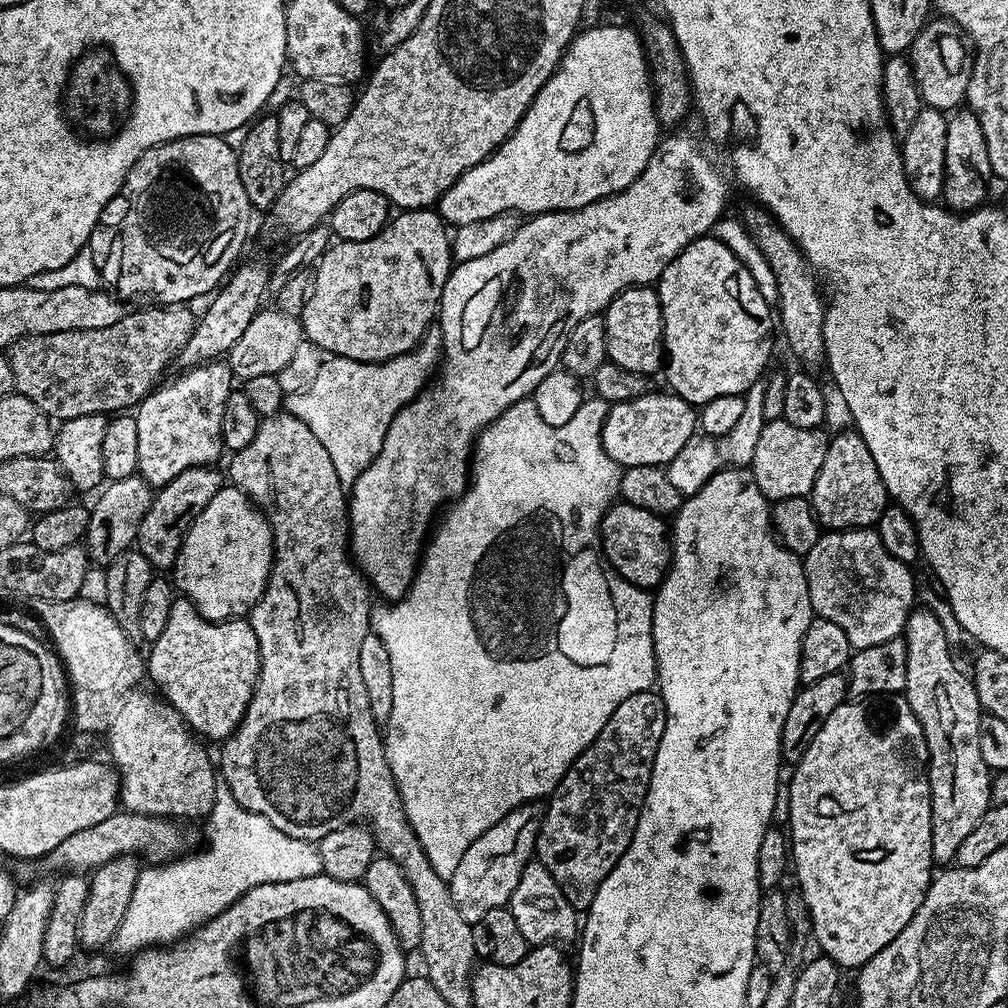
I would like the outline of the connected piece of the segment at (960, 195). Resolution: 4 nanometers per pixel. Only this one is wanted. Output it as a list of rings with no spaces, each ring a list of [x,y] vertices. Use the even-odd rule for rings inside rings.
[[[956,110],[948,116],[946,126],[946,174],[942,200],[949,209],[971,210],[981,207],[988,196],[988,187],[994,183],[990,150],[986,146],[986,134],[982,134],[982,122],[970,110]]]

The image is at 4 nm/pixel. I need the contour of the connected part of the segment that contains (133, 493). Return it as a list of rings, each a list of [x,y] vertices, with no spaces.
[[[138,474],[130,478],[108,480],[103,485],[96,505],[91,505],[88,514],[88,532],[84,535],[88,559],[93,565],[106,566],[118,554],[129,551],[135,545],[138,526],[146,518],[154,495],[153,485],[147,484]]]

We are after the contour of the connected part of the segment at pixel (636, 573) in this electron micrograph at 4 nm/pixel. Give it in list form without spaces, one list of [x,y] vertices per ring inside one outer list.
[[[613,503],[600,523],[600,547],[617,576],[645,590],[659,588],[672,564],[669,525],[655,512],[642,510],[642,506]]]

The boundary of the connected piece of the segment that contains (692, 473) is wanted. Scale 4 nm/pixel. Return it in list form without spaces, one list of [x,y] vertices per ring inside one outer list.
[[[756,381],[744,394],[744,405],[742,414],[738,414],[738,422],[730,426],[730,430],[721,436],[706,436],[697,434],[674,454],[672,461],[666,465],[666,471],[670,483],[679,490],[681,497],[687,498],[698,494],[714,474],[718,474],[723,468],[747,469],[754,458],[754,449],[758,446],[758,437],[762,434],[765,426],[764,415],[762,414],[763,399],[765,398],[765,383]]]

